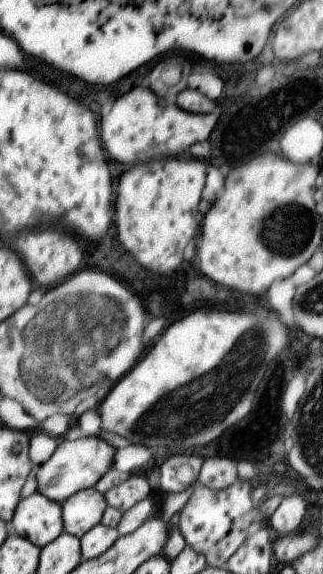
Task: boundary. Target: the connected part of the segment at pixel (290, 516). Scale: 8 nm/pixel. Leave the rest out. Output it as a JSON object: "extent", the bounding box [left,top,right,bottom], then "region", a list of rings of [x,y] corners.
{"extent":[265,497,305,536],"region":[[[284,497],[265,522],[279,536],[301,530],[305,504],[297,497]]]}

